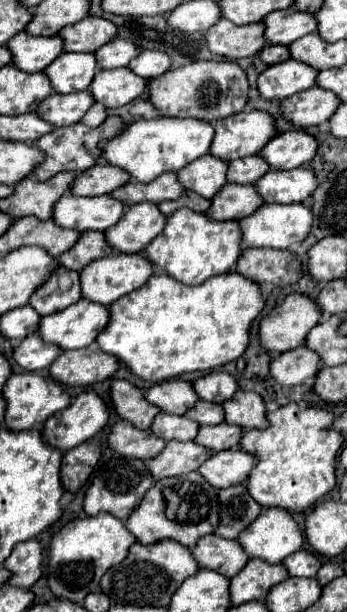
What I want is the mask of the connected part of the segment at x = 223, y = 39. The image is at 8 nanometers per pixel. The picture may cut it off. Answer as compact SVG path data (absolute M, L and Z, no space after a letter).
M219 19L205 33L205 41L211 53L223 55L231 61L257 55L267 43L263 39L263 23L233 25L227 19Z

